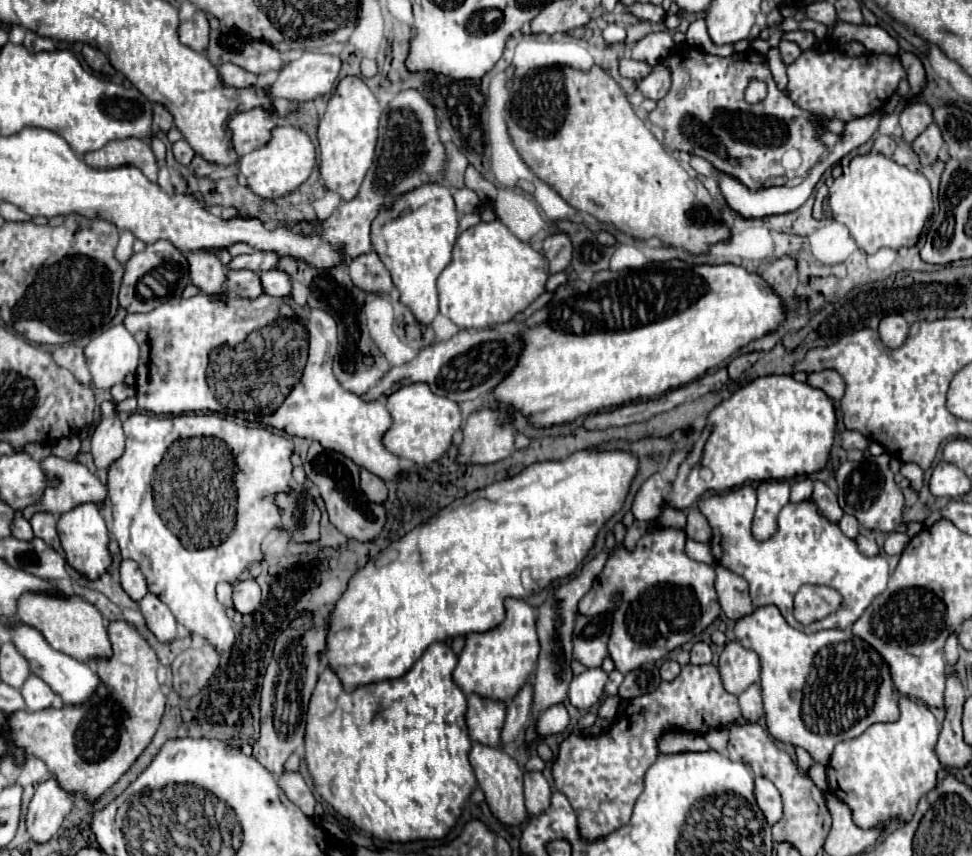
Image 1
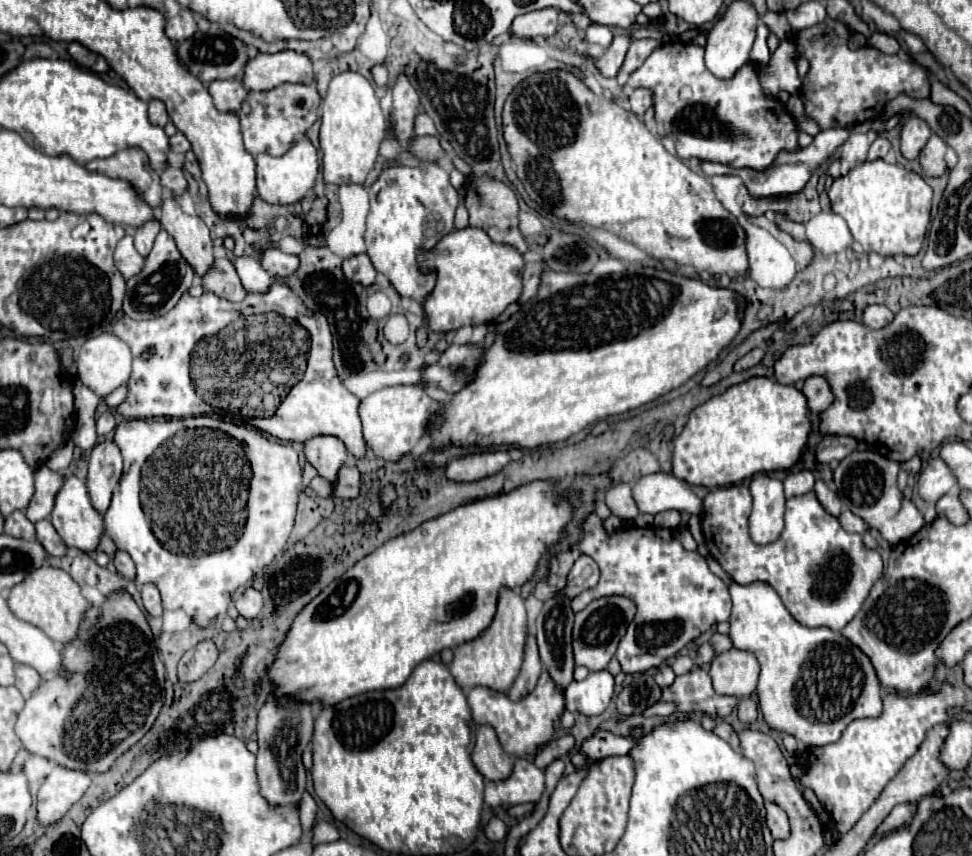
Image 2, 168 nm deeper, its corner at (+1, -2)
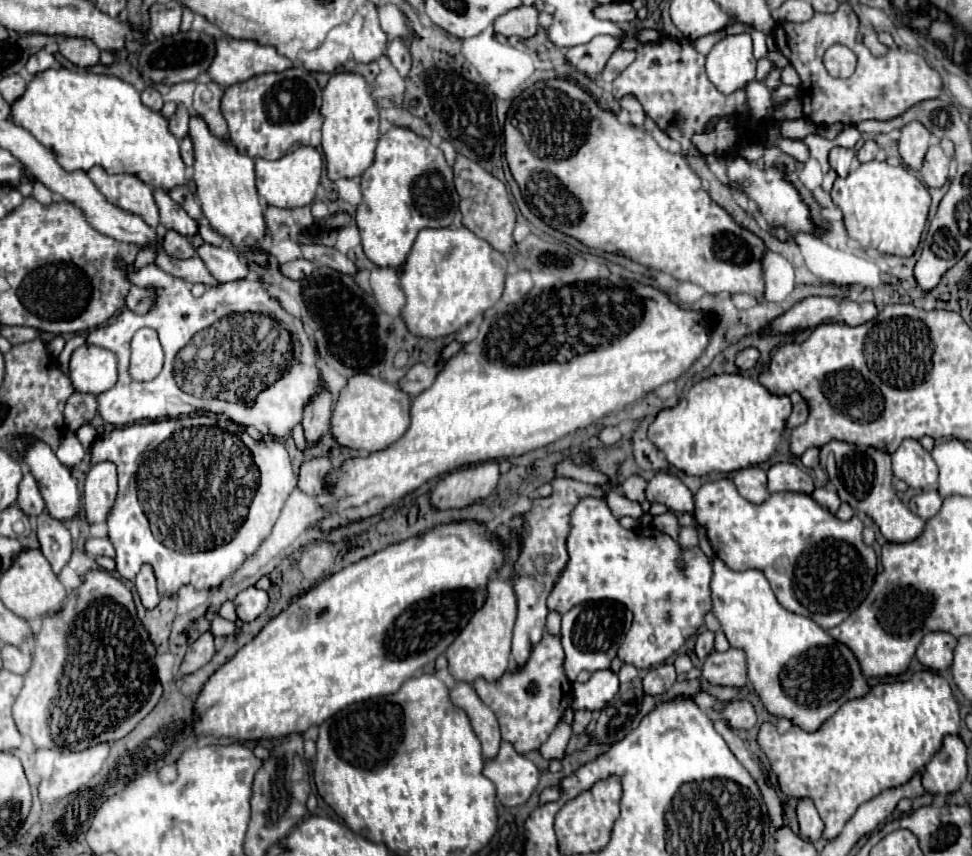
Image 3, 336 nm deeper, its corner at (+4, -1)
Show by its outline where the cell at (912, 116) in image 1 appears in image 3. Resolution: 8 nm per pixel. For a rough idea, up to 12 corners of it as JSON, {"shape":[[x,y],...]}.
{"shape":[[921,122],[901,128],[899,154],[907,168],[919,170],[929,148]]}

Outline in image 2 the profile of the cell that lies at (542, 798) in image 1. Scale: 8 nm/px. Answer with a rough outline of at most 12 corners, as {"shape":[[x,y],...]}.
{"shape":[[516,759],[506,781],[486,781],[488,807],[538,803],[544,771]]}

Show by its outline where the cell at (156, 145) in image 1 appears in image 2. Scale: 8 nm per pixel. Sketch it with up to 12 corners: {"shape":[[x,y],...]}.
{"shape":[[176,167],[162,171],[162,187],[186,191],[186,179]]}

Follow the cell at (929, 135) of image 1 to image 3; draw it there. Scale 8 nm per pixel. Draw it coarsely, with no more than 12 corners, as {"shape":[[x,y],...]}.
{"shape":[[931,146],[919,172],[925,186],[941,188],[949,158]]}

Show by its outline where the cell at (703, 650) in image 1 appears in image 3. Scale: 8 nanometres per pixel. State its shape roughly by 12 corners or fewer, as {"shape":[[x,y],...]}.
{"shape":[[705,630],[697,636],[695,654],[705,660],[713,652],[715,634]]}

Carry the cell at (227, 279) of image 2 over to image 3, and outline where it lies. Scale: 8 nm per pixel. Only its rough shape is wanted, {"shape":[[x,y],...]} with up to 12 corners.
{"shape":[[155,256],[155,266],[185,282],[205,286],[217,280],[197,256],[189,260]]}

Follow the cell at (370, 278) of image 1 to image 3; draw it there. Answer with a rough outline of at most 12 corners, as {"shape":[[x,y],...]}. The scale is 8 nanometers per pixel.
{"shape":[[303,244],[305,260],[355,274],[355,264],[335,248]]}

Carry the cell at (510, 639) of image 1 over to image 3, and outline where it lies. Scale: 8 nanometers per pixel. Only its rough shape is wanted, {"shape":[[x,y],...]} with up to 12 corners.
{"shape":[[491,578],[485,604],[445,652],[461,682],[509,668],[513,584]]}

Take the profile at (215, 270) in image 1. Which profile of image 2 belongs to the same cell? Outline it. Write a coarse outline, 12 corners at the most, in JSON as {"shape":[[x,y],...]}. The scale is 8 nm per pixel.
{"shape":[[174,199],[160,223],[178,251],[204,277],[214,265],[214,243],[200,217]]}

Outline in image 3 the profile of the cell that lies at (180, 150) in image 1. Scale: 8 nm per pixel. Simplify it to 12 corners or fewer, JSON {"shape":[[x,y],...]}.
{"shape":[[179,104],[171,118],[177,138],[189,134],[189,110]]}

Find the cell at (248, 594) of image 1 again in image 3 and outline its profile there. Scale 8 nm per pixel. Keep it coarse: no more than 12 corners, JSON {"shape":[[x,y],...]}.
{"shape":[[247,588],[237,594],[235,608],[243,622],[265,612],[269,596],[265,590]]}

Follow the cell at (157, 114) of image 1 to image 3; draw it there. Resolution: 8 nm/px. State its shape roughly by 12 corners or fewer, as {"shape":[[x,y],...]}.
{"shape":[[145,88],[141,100],[151,110],[161,110],[163,98],[155,88]]}

